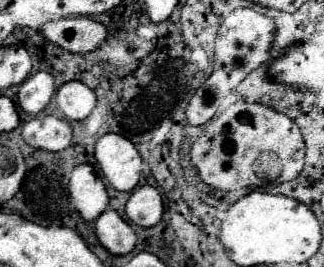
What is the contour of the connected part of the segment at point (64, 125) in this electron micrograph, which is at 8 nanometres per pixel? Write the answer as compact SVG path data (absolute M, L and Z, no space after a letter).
M44 115L24 123L22 137L34 149L56 153L56 151L64 151L70 145L72 127L68 121L58 119L56 115Z

